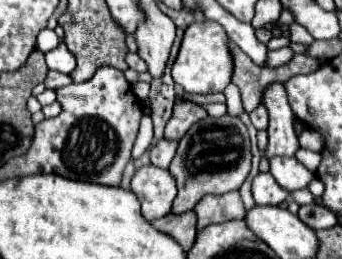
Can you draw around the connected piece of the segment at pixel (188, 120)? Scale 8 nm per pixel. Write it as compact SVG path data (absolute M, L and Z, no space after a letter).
M177 97L175 107L173 107L173 115L165 127L165 139L179 141L181 135L185 135L185 131L189 131L189 127L193 123L197 123L205 117L207 117L207 111L201 105Z

